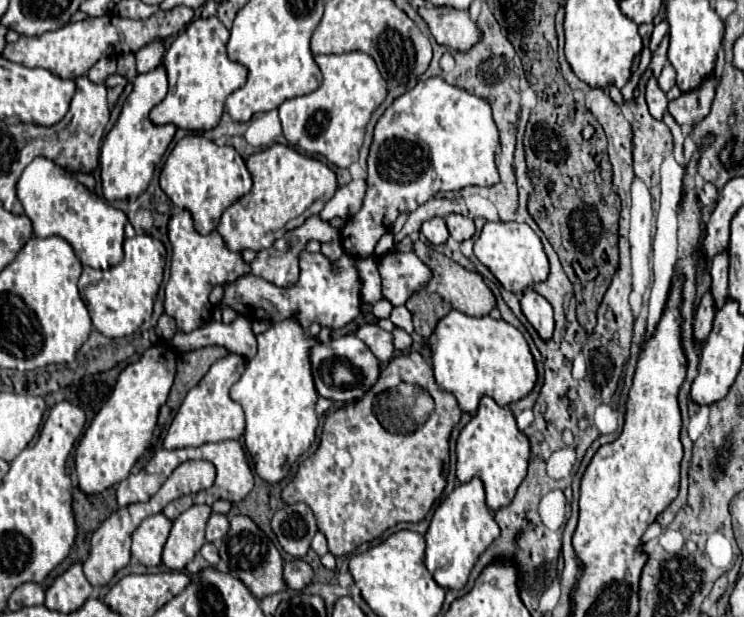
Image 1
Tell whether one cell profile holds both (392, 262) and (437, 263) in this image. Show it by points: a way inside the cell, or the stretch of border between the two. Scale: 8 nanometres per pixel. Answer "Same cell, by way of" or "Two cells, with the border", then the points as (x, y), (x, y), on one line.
Two cells, with the border (405, 305), (408, 299), (416, 291), (423, 289), (423, 286), (426, 286), (426, 283), (431, 279), (430, 269), (413, 252)

